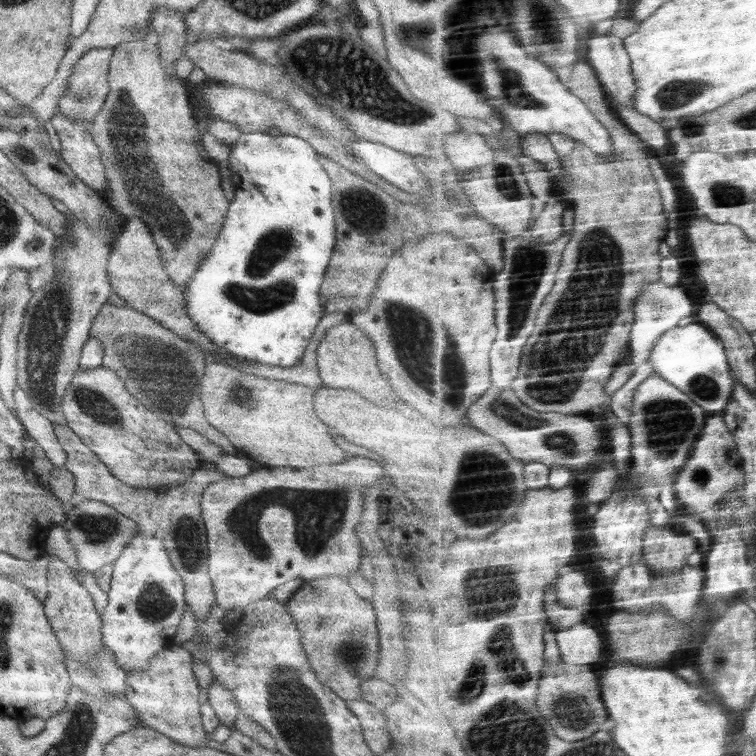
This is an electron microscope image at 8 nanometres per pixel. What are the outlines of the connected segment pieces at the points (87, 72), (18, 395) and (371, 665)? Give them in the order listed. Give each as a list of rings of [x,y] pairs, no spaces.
[[[102,47],[101,49],[88,50],[80,56],[80,60],[72,66],[72,75],[68,78],[69,86],[66,95],[60,97],[56,114],[64,114],[71,120],[80,120],[82,122],[94,124],[94,116],[99,113],[104,100],[108,95],[108,69],[110,68],[110,57],[112,57],[111,47]]]
[[[20,386],[14,388],[13,397],[18,418],[28,434],[44,449],[55,467],[64,467],[67,460],[66,451],[58,441],[52,422],[34,410],[30,398]]]
[[[348,572],[344,578],[328,576],[317,580],[302,581],[302,587],[287,601],[286,609],[295,619],[298,630],[300,630],[300,642],[317,679],[344,701],[363,701],[361,684],[364,680],[374,676],[376,666],[378,666],[378,658],[380,658],[380,646],[378,646],[376,616],[372,612],[372,604],[362,599],[348,585],[350,574],[352,572]]]

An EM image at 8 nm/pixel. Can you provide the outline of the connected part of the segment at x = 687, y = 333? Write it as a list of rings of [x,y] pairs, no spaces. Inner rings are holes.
[[[696,320],[689,325],[676,327],[668,331],[652,350],[648,364],[656,367],[656,375],[668,379],[679,386],[686,394],[691,395],[709,414],[724,413],[728,404],[735,398],[736,378],[728,359],[727,346],[704,322]]]

